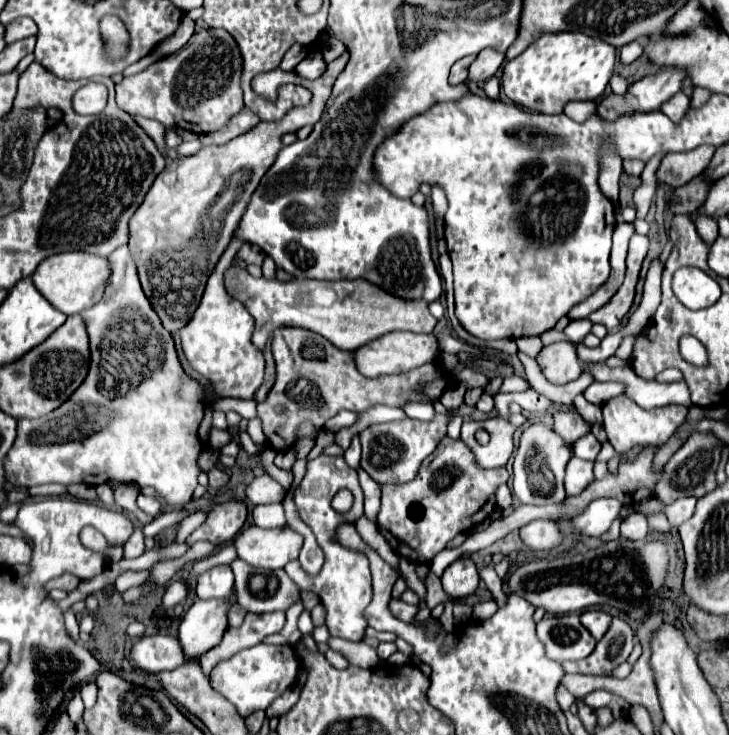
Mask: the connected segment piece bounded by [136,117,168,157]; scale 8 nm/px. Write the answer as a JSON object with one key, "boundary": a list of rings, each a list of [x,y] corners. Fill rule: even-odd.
{"boundary":[[[136,117],[136,121],[140,123],[140,127],[144,127],[144,131],[148,131],[148,135],[154,139],[156,147],[160,149],[160,153],[164,157],[168,157],[166,155],[166,127],[162,127],[160,123],[156,123],[152,119],[140,119],[140,117]]]}

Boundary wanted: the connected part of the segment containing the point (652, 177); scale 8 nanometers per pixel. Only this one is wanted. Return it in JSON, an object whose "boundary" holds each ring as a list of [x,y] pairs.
{"boundary":[[[662,153],[660,155],[654,155],[644,171],[642,171],[642,185],[636,189],[634,193],[634,205],[636,205],[636,217],[638,219],[646,219],[648,215],[648,209],[650,209],[650,201],[656,193],[656,167],[660,165],[660,159],[662,159]]]}

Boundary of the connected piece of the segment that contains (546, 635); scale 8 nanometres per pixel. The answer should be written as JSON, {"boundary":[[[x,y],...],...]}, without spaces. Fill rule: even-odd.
{"boundary":[[[578,613],[544,617],[538,623],[538,639],[546,645],[548,657],[556,661],[582,661],[596,647],[594,637],[580,623]]]}

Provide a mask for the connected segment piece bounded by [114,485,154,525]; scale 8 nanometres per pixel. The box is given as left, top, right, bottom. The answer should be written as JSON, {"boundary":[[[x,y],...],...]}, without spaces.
{"boundary":[[[122,485],[120,489],[116,489],[114,491],[114,497],[116,497],[116,505],[118,507],[122,507],[128,515],[132,515],[132,517],[136,517],[142,525],[146,525],[146,521],[150,523],[154,518],[150,517],[144,513],[144,511],[140,511],[138,509],[138,505],[136,505],[136,497],[138,497],[138,493],[132,489],[132,487],[126,487],[126,485]]]}

